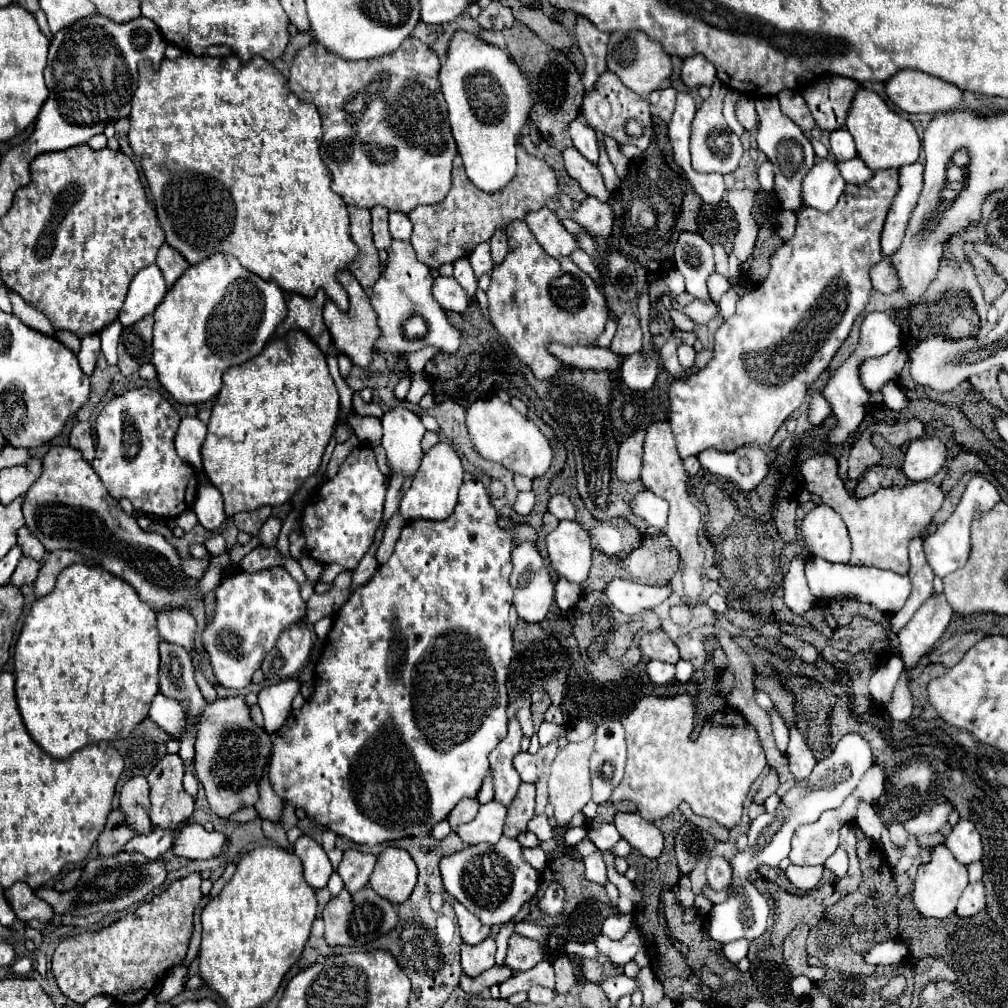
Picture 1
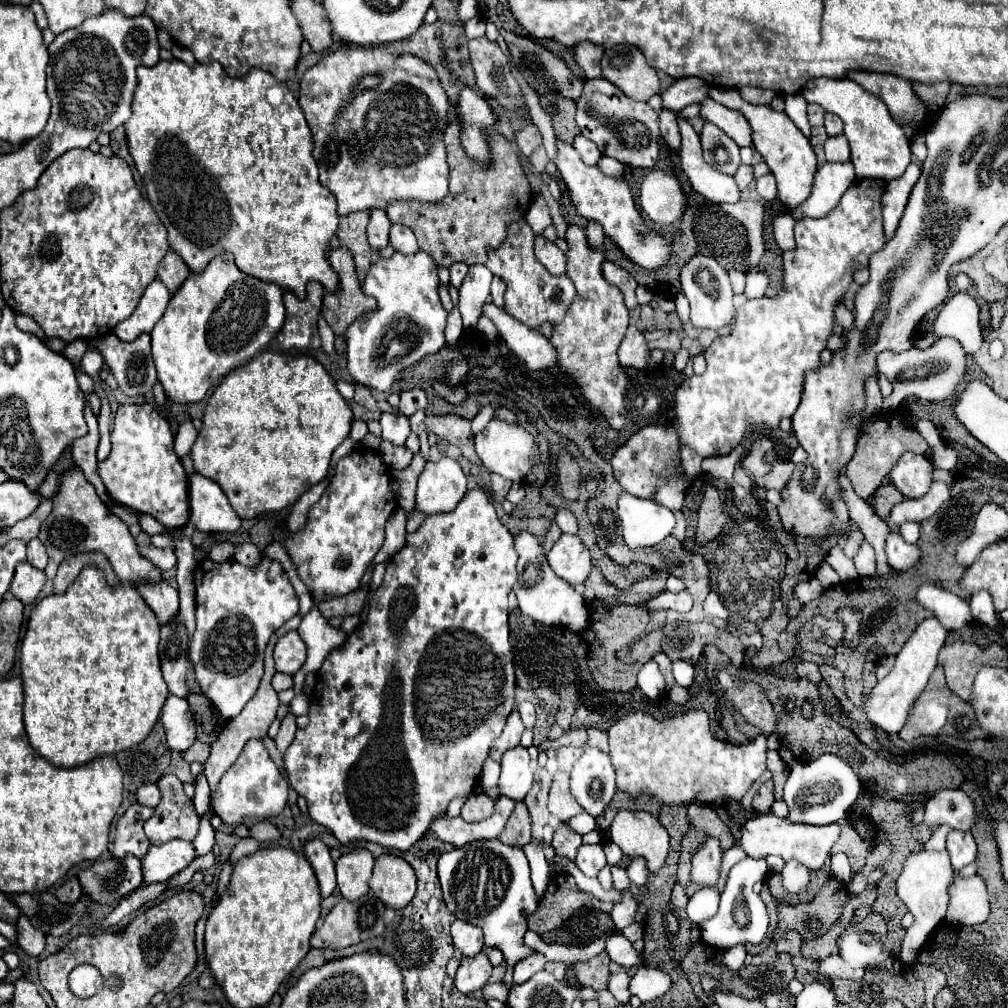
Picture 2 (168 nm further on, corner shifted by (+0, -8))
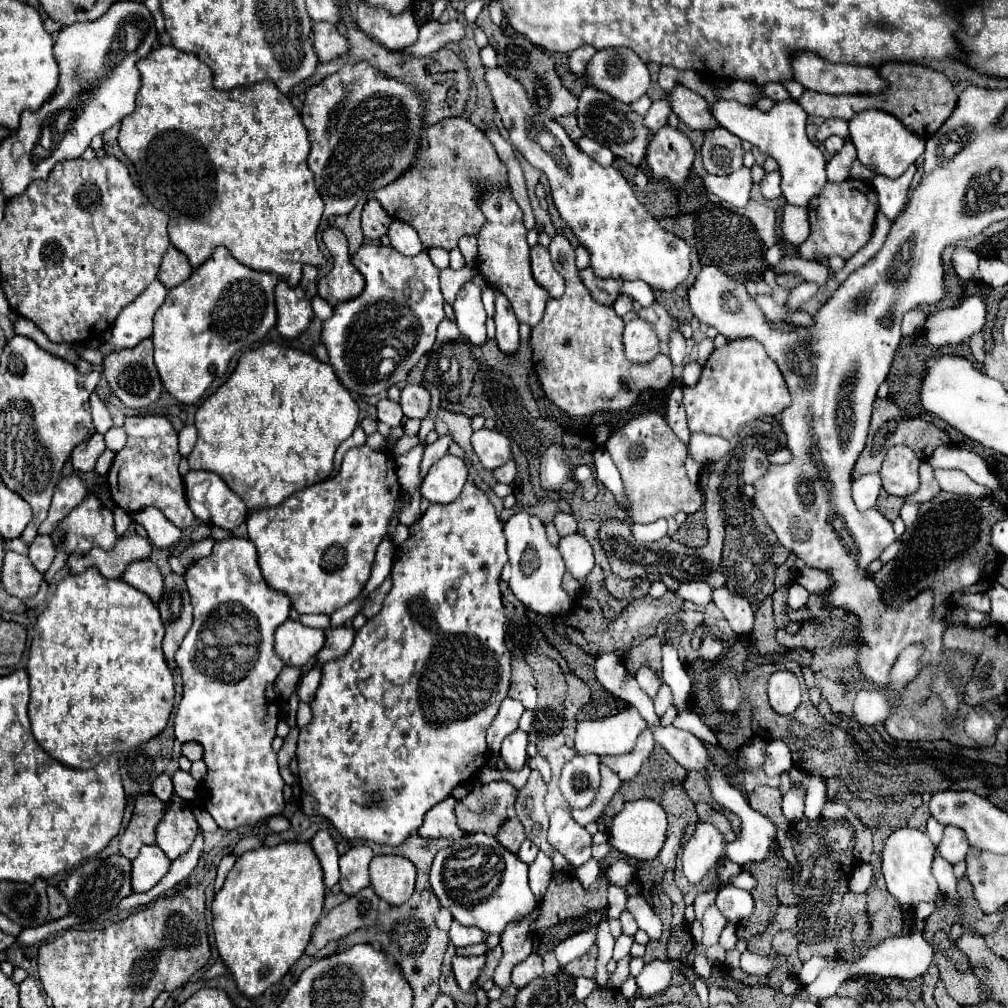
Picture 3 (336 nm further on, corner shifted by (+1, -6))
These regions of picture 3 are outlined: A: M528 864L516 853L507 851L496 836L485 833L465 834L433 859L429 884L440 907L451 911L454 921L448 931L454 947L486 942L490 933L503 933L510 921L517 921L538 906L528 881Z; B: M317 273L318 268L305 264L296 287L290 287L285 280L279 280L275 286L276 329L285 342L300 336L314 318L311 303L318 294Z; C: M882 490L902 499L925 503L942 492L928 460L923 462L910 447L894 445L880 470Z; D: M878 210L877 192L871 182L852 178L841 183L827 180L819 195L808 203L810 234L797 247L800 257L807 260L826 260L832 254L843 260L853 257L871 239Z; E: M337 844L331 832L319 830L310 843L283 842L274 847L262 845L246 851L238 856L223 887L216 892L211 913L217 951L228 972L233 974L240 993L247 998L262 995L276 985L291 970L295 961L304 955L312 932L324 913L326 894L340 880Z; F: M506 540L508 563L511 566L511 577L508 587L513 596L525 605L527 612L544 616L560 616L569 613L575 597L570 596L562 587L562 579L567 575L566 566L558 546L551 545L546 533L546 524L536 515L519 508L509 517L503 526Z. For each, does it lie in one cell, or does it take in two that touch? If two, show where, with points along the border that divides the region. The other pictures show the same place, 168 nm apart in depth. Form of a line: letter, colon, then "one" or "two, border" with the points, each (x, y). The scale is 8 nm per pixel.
A: two, border (454, 920), (466, 925), (475, 924), (487, 934)
B: one
C: two, border (922, 462), (918, 469), (918, 487), (906, 498)
D: one
E: two, border (310, 843), (322, 868), (323, 882), (329, 890)
F: one

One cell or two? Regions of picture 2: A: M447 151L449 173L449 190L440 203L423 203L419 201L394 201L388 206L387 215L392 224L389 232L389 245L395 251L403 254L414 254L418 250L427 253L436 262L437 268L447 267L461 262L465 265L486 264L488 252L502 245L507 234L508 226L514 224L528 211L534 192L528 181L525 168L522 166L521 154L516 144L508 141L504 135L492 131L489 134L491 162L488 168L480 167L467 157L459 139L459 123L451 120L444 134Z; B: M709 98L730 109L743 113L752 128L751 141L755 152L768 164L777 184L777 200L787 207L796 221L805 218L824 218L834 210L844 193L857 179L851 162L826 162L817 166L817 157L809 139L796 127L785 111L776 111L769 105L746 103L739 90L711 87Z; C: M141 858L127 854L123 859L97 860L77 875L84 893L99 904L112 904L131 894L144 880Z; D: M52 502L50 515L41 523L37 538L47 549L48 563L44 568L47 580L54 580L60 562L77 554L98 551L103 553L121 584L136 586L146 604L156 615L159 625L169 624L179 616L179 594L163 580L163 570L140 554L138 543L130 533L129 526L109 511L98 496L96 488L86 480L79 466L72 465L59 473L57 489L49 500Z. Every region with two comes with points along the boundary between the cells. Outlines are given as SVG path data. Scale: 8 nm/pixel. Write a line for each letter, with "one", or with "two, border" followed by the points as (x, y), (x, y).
A: two, border (393, 224), (399, 223), (407, 226), (413, 233), (419, 249)
B: two, border (817, 166), (807, 197), (788, 211)
C: one
D: two, border (163, 580), (158, 582), (142, 580), (135, 585)

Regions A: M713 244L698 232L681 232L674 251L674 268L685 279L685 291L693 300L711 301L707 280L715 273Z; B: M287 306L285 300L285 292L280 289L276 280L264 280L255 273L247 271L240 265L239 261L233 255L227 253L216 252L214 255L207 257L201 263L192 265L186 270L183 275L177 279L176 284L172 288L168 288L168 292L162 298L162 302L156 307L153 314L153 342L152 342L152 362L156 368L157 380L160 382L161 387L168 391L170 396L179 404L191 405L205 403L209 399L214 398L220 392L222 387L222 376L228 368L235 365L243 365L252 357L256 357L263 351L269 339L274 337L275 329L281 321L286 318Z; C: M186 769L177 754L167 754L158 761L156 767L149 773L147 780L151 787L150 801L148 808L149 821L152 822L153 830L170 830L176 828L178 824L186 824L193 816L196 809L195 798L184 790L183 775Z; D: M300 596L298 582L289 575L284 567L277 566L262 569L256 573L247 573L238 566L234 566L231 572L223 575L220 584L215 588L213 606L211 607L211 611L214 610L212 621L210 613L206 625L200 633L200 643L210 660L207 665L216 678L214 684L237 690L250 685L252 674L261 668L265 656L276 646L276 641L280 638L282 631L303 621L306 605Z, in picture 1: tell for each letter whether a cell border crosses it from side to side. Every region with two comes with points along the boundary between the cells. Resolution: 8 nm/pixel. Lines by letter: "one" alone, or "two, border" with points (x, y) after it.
A: one
B: one
C: one
D: one

